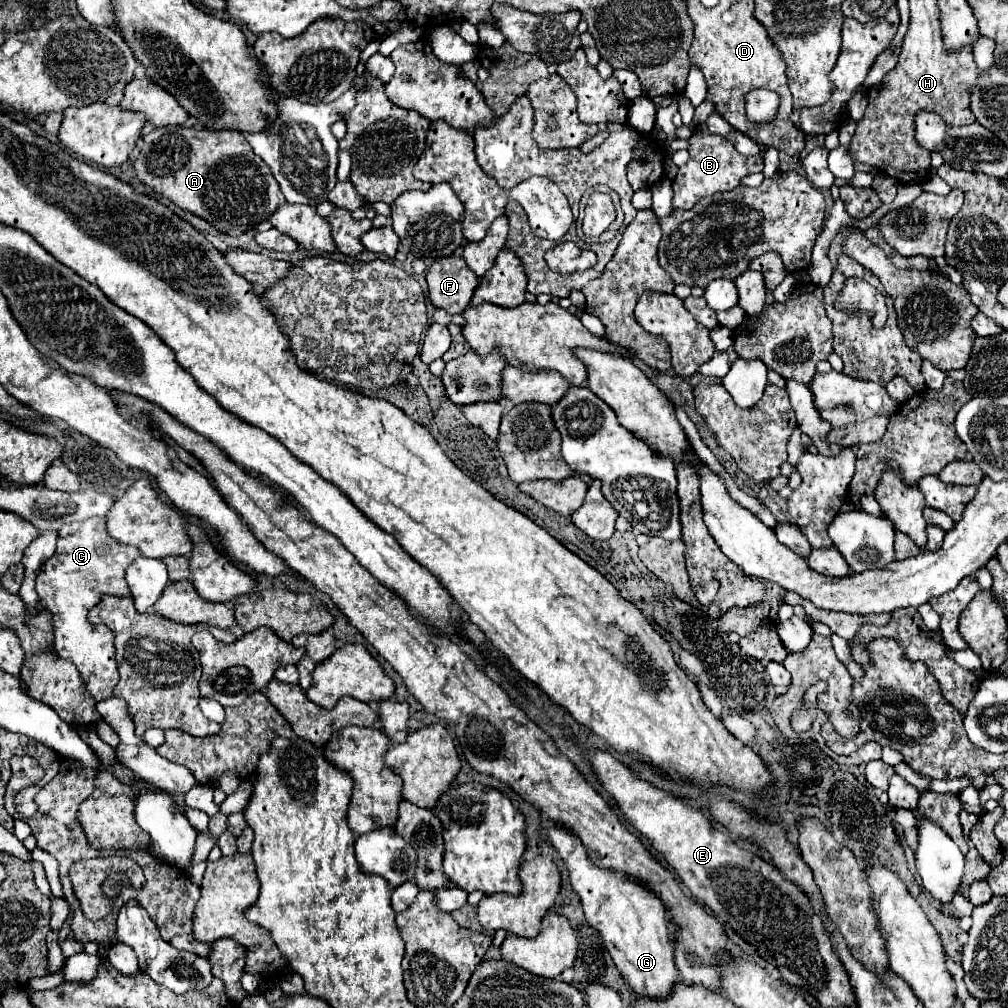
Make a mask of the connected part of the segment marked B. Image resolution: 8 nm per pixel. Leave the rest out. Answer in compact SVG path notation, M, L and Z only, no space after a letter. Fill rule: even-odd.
M707 124L695 126L693 136L689 142L689 160L683 164L673 180L673 208L679 210L691 210L701 198L713 196L715 192L729 192L735 190L743 176L761 172L763 170L763 156L741 156L729 140L725 140L719 134L713 134L707 130Z

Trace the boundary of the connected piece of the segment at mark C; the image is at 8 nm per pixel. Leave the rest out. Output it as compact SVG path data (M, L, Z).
M93 518L61 528L57 550L45 562L41 576L37 576L37 594L41 606L53 618L55 652L63 660L77 666L85 690L95 702L113 696L113 688L119 682L119 670L115 662L113 632L107 626L91 626L87 620L89 608L99 602L99 596L129 596L125 582L125 568L137 558L137 548L125 548L109 540L105 532L105 518Z

